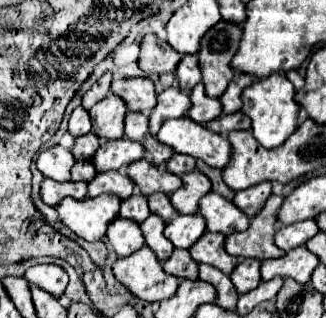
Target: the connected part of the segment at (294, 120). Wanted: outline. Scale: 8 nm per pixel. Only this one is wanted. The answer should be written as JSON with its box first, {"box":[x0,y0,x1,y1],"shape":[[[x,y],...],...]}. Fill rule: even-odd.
{"box":[242,73,302,149],"shape":[[[272,73],[266,79],[258,79],[250,87],[244,89],[242,111],[246,115],[250,115],[252,133],[262,147],[274,149],[274,147],[282,145],[298,129],[298,115],[300,115],[302,107],[294,101],[294,95],[296,95],[296,89],[284,73]]]}

